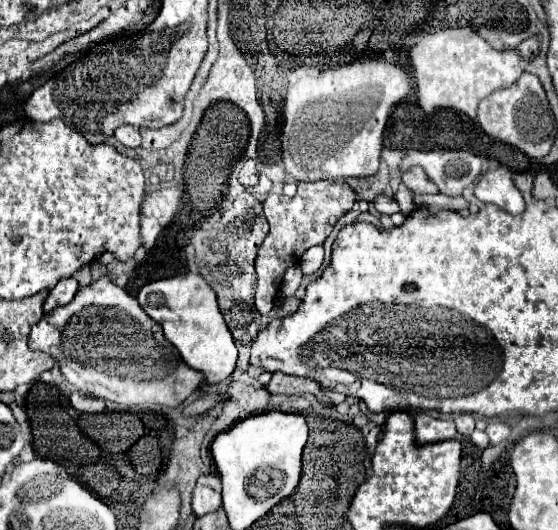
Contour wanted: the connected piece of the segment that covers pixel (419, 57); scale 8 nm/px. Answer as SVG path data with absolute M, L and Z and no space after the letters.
M468 26L426 34L410 50L410 64L414 68L418 86L418 104L426 114L432 114L438 108L452 108L474 118L480 100L520 78L520 74L524 72L522 60L526 58L530 56L518 54L516 50L494 50Z

